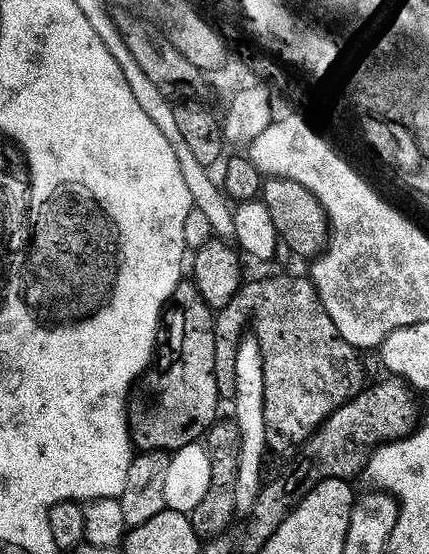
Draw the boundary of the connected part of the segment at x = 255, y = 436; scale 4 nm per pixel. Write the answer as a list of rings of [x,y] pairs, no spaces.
[[[254,333],[241,336],[236,345],[234,378],[234,416],[232,421],[239,431],[239,455],[235,507],[239,514],[246,515],[254,505],[264,481],[262,463],[267,454],[265,441],[265,375],[260,340]]]

